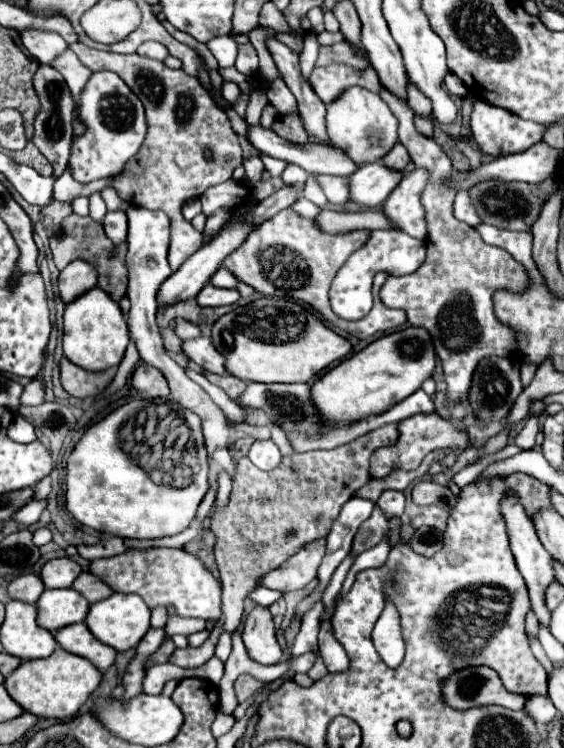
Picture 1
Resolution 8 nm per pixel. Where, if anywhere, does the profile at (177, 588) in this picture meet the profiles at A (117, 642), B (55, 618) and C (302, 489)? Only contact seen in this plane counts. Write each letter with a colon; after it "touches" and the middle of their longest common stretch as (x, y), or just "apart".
A: touches (135, 594)
B: apart
C: touches (220, 599)

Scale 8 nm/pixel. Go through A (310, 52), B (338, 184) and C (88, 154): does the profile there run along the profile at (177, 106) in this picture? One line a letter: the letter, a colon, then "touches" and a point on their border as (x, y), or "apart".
A: apart
B: apart
C: touches (137, 98)

